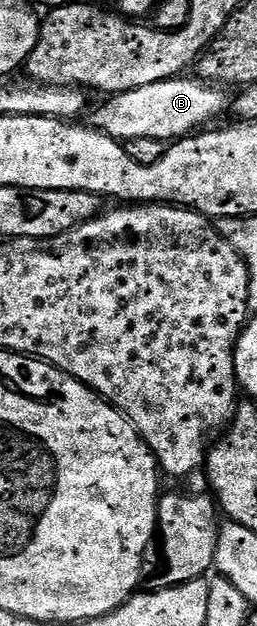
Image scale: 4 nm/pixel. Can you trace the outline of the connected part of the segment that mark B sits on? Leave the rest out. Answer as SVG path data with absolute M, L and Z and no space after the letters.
M179 76L169 78L163 82L156 84L144 84L144 88L132 88L132 92L120 92L113 96L107 97L103 106L98 106L89 115L89 125L95 130L104 132L108 136L112 136L117 142L125 144L128 140L136 140L143 136L152 136L152 140L160 140L167 144L173 143L179 138L187 137L212 118L218 117L226 108L228 108L228 98L226 102L227 91L221 85L211 84L199 80L194 76Z

